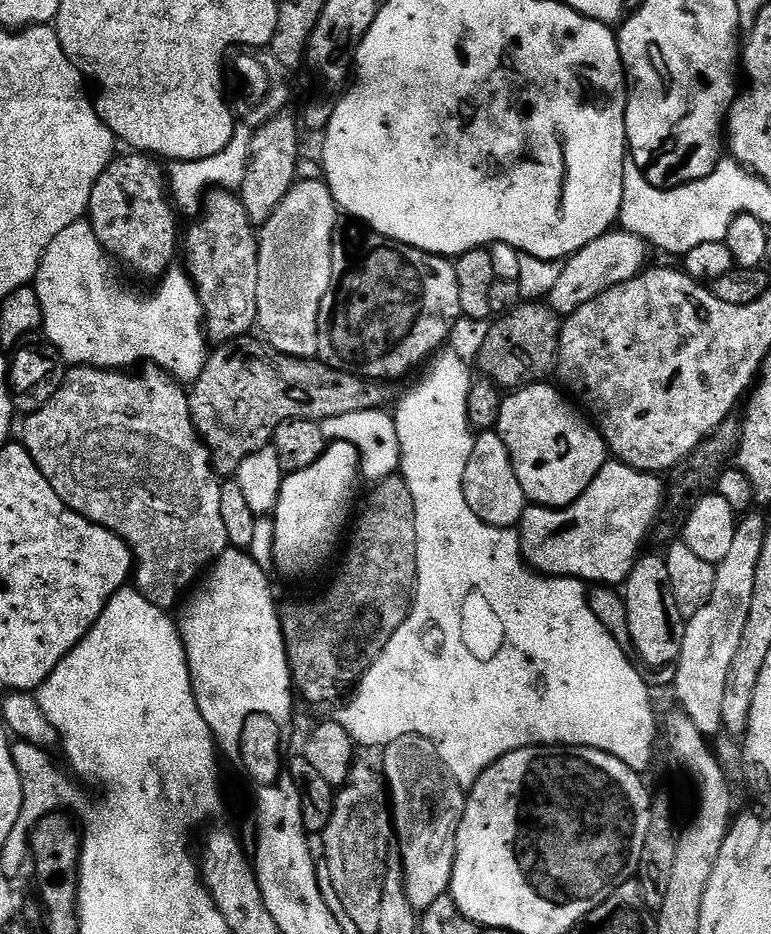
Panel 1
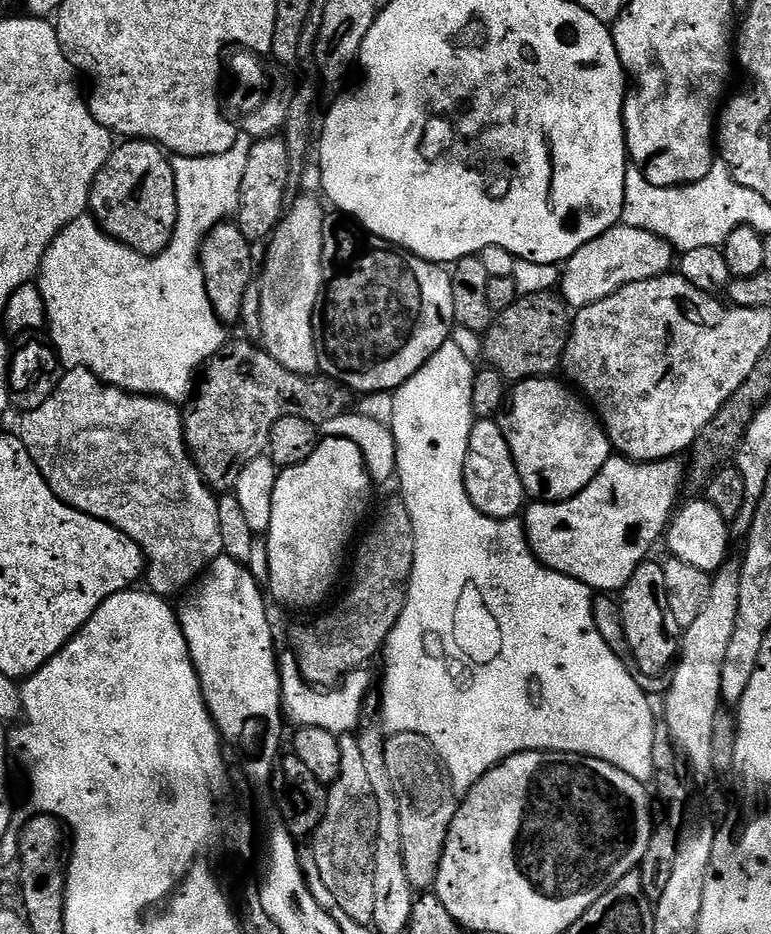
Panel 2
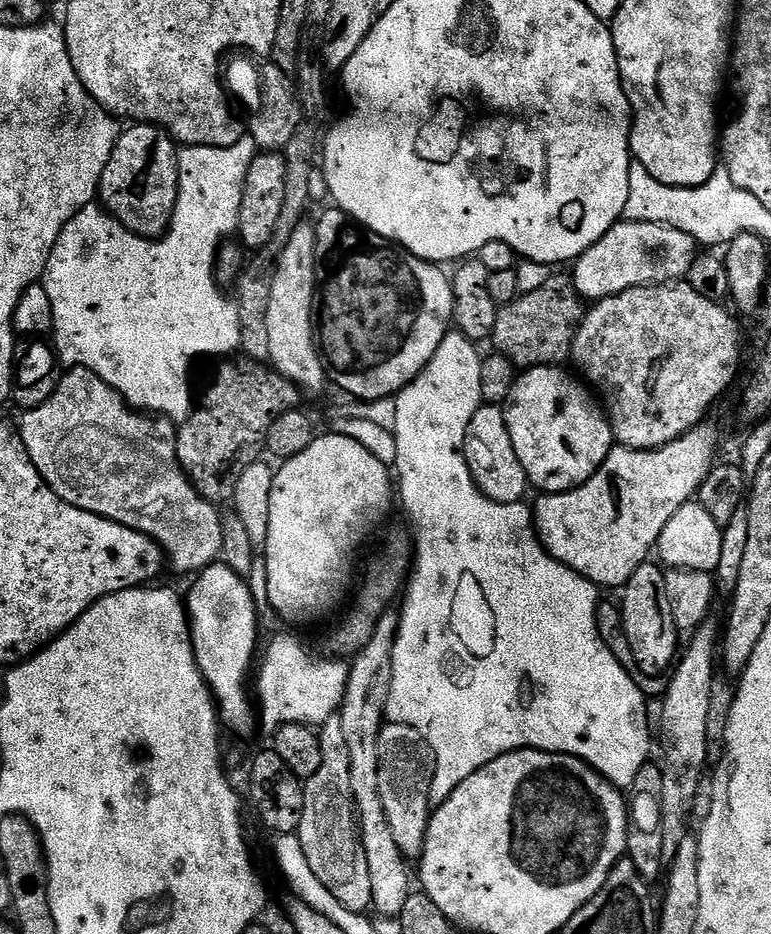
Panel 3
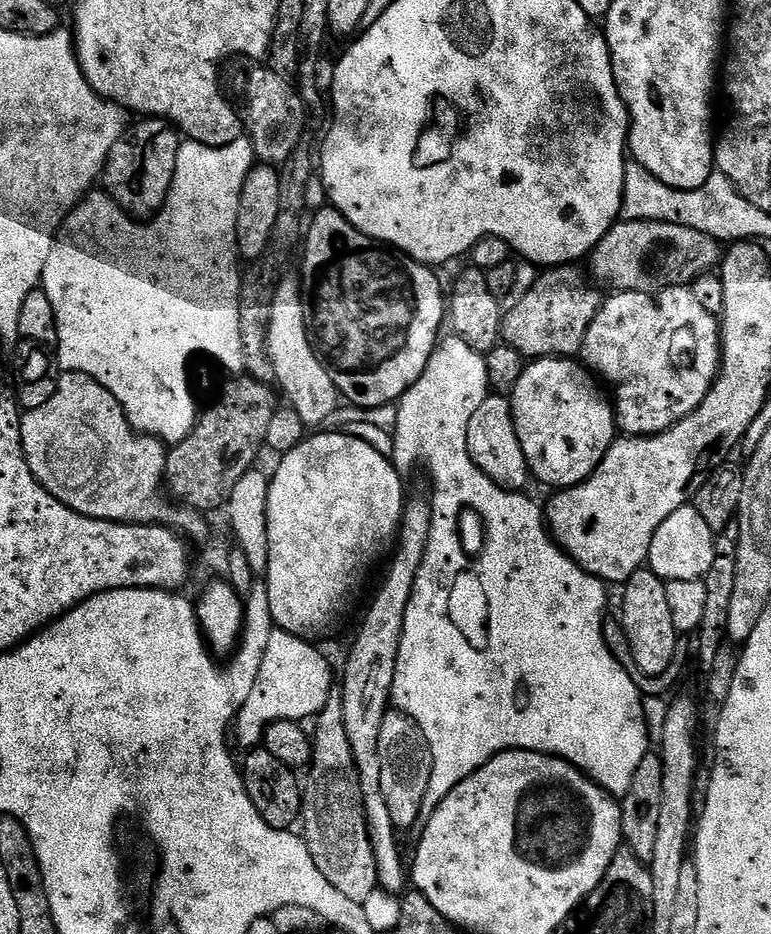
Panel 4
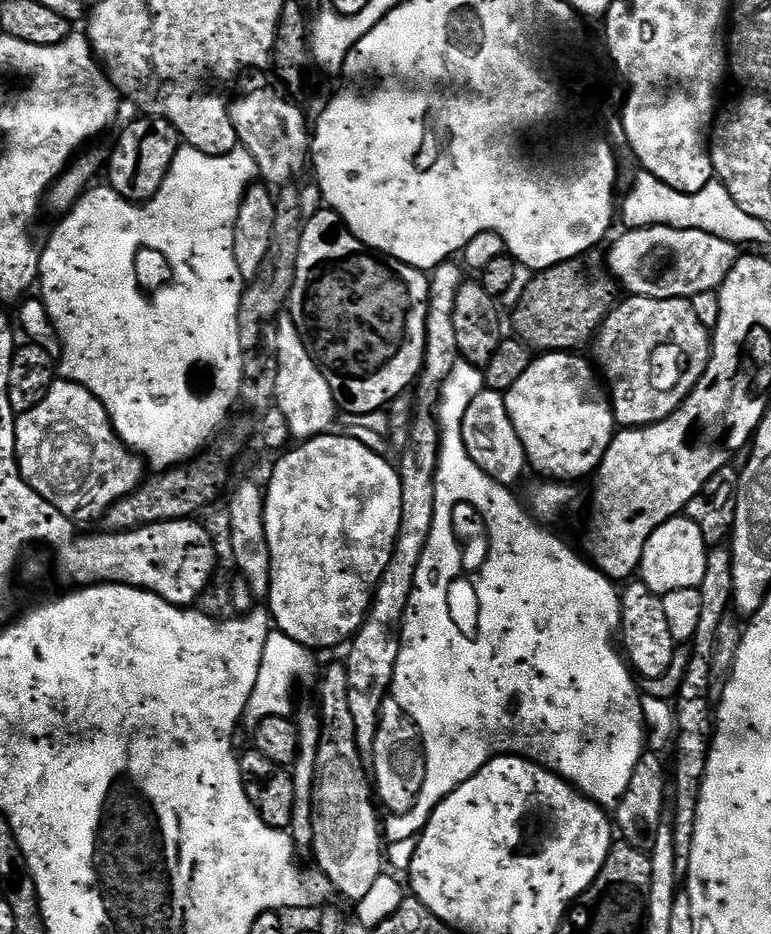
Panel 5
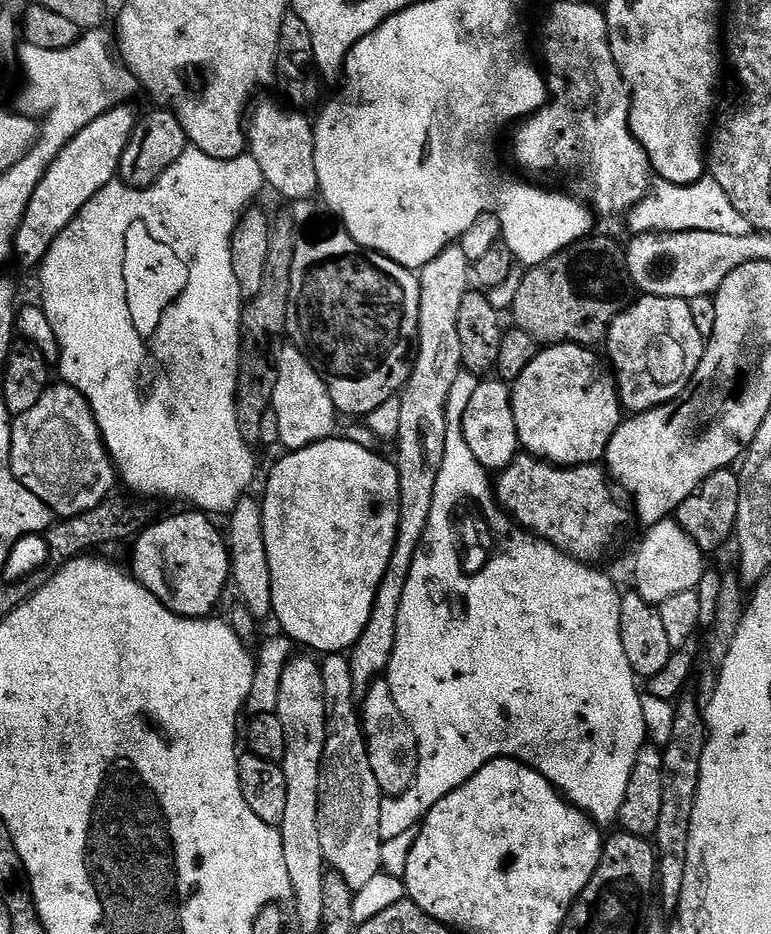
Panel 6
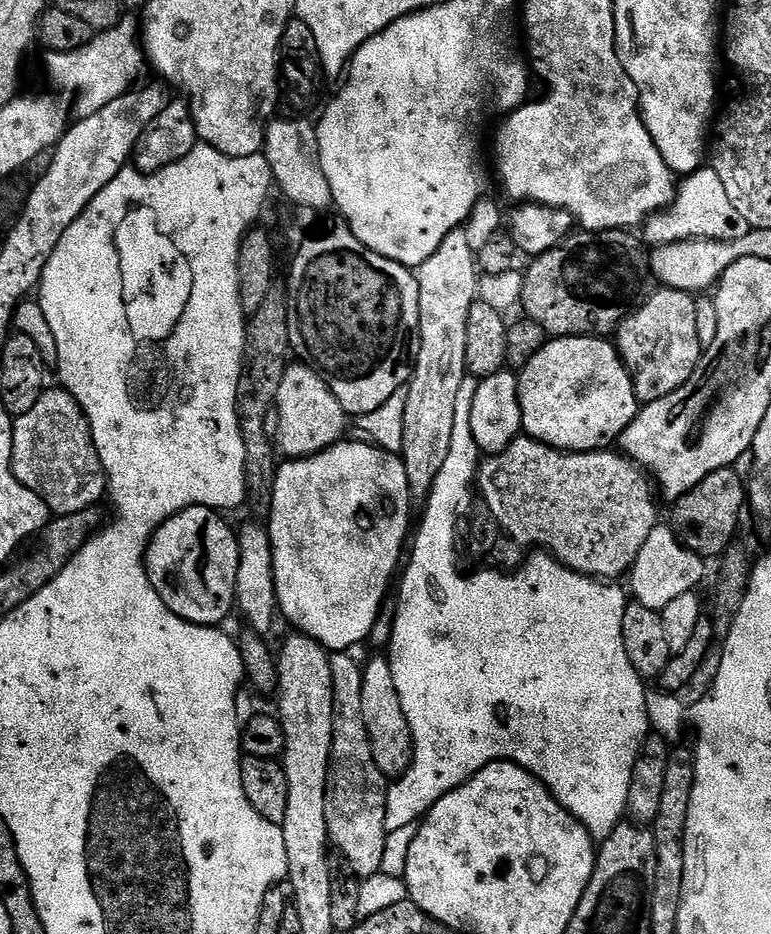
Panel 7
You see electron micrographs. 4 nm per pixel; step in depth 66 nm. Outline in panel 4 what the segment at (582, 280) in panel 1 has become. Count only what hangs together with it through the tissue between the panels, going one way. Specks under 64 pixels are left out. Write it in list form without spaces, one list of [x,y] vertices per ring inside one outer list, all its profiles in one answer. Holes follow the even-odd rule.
[[[624,220],[613,224],[612,229],[592,249],[590,272],[601,285],[609,284],[609,289],[618,292],[658,293],[663,288],[683,288],[691,285],[692,281],[704,275],[705,272],[713,271],[721,259],[721,245],[705,232],[699,232],[681,224],[668,224],[665,220]]]

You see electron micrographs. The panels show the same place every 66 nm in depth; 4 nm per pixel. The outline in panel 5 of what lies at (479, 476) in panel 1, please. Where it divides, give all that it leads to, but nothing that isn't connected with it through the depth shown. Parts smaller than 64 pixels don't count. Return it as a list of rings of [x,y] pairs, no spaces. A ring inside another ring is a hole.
[[[485,387],[483,392],[470,402],[470,410],[466,410],[466,418],[462,418],[462,438],[466,442],[466,450],[474,462],[490,478],[499,484],[515,485],[515,480],[529,467],[528,455],[522,446],[522,438],[518,438],[518,430],[514,430],[514,422],[510,422],[510,410],[504,401],[505,393],[495,392]]]

